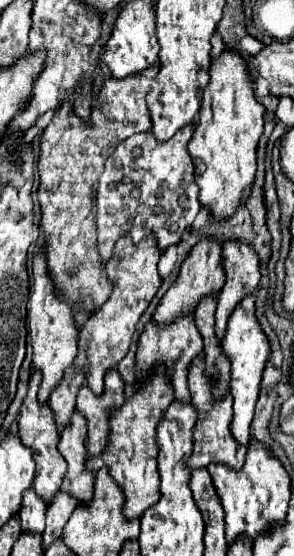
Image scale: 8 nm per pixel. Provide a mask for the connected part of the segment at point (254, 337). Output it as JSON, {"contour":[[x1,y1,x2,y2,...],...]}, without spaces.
{"contour":[[256,291,242,299,240,305,236,305,234,313,228,319,228,329,222,341,224,353,230,357,232,363,232,397,234,397,234,419,232,419,232,435,238,443,248,445,250,441,250,423,254,417,254,405,260,395,260,383,262,383,262,373,270,355,270,341,266,333,262,331,258,319,256,319]]}

